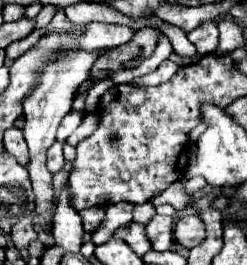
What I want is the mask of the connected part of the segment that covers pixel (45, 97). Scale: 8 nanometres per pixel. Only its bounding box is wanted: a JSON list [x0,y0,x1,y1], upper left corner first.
[23,53,103,247]

